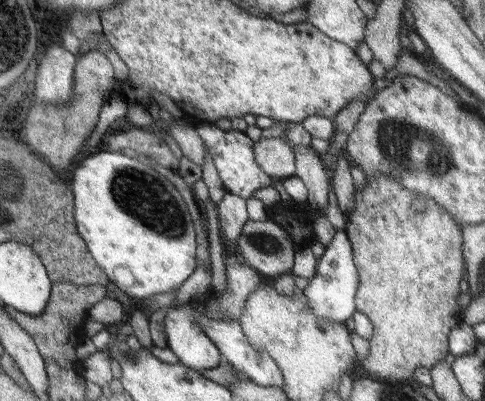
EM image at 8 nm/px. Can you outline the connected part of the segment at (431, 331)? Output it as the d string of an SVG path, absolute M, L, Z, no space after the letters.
M391 175L367 180L365 187L356 191L355 200L355 208L345 216L344 228L359 275L355 306L356 311L370 317L374 326L369 355L359 365L360 375L379 381L409 382L418 367L431 370L443 362L450 353L449 334L463 322L463 311L457 305L459 280L466 274L461 225L437 201L418 196Z

